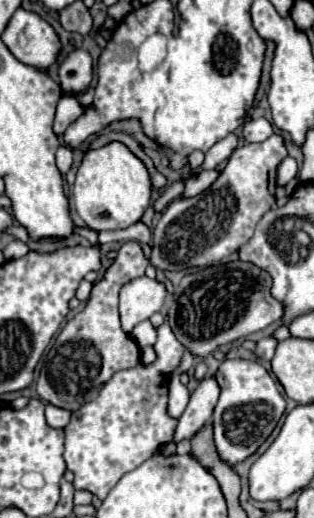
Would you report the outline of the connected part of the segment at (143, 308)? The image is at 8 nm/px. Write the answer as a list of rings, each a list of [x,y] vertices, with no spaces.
[[[136,277],[120,289],[120,321],[126,333],[140,321],[146,321],[152,313],[162,311],[168,297],[166,285],[158,279]]]

